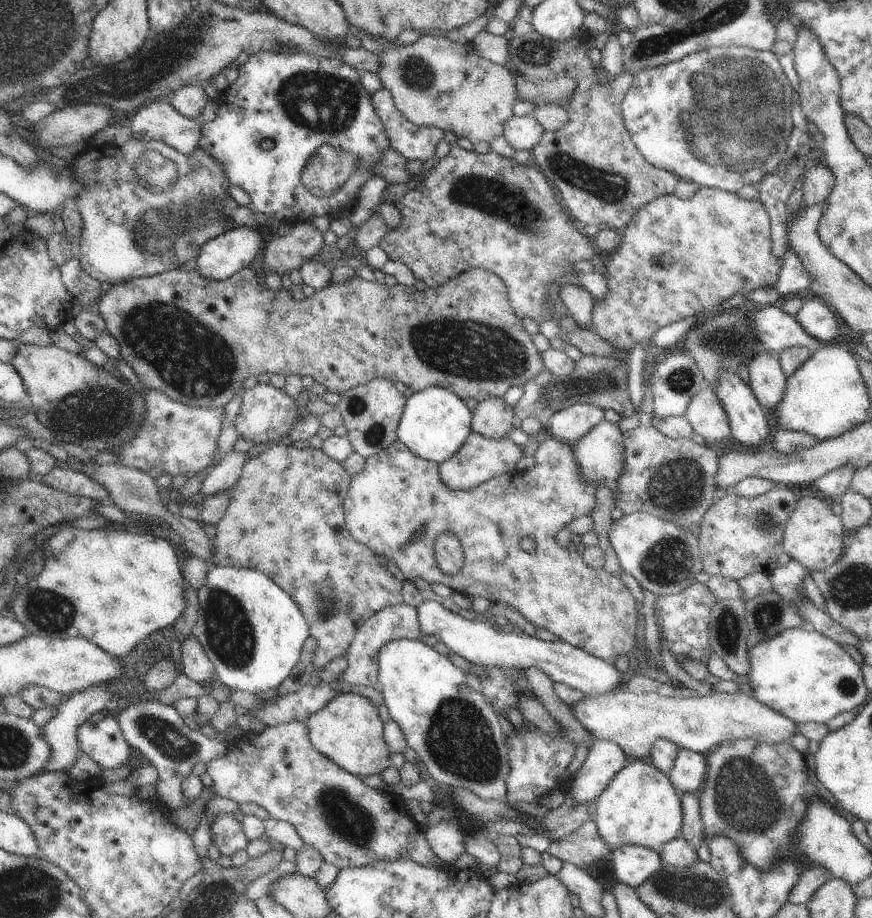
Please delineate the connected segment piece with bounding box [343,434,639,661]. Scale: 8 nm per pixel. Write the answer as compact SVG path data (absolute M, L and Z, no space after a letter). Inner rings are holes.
M544 434L540 439L540 444L535 454L536 464L529 473L525 474L524 472L513 470L491 478L484 482L484 484L480 484L480 486L476 488L470 488L470 490L450 490L450 488L440 480L440 464L416 456L402 441L396 439L388 448L366 459L364 470L358 472L356 476L352 476L343 505L346 528L350 531L350 534L356 542L368 546L368 548L383 561L392 560L392 562L400 568L406 580L410 580L410 582L416 584L418 580L423 579L426 580L430 586L438 583L444 584L444 586L452 588L454 592L469 596L471 599L482 596L484 602L487 600L489 604L504 602L504 605L516 609L528 622L534 624L535 627L549 630L554 636L558 636L559 639L566 640L566 642L582 648L582 650L586 650L586 652L596 656L596 658L601 658L605 661L613 661L613 659L615 659L616 656L620 656L620 654L630 655L630 650L634 648L636 642L636 626L639 622L637 603L636 600L634 600L634 596L630 593L628 586L626 586L620 578L616 578L614 574L610 574L608 570L596 570L590 568L590 566L586 566L581 554L575 552L572 547L561 547L555 540L555 535L570 524L572 520L584 515L590 516L592 512L594 512L594 508L596 508L597 487L584 482L584 476L582 476L582 472L580 472L580 468L578 468L578 464L576 464L576 456L574 456L574 452L572 452L572 447L572 444L558 440L554 436ZM444 532L454 534L462 545L462 550L464 550L464 564L462 564L460 572L455 575L444 574L436 562L436 556L434 556L434 544L438 536ZM526 537L532 538L536 544L536 547L529 552L524 551L522 544L520 544L522 538Z

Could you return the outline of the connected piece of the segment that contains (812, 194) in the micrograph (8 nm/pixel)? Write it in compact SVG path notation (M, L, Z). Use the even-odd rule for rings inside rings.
M822 163L805 171L802 181L802 204L808 209L818 204L825 204L835 184L830 168L822 166Z

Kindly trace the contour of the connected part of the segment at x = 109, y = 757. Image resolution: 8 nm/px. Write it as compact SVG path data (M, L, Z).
M104 717L98 723L86 720L76 732L80 750L102 768L118 770L120 766L129 766L132 747L124 740L119 722L111 717Z

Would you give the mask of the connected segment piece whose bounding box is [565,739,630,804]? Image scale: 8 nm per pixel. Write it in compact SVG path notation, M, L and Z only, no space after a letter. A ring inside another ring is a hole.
M596 739L574 777L567 782L565 794L576 804L596 801L604 788L630 761L627 754L612 740Z

